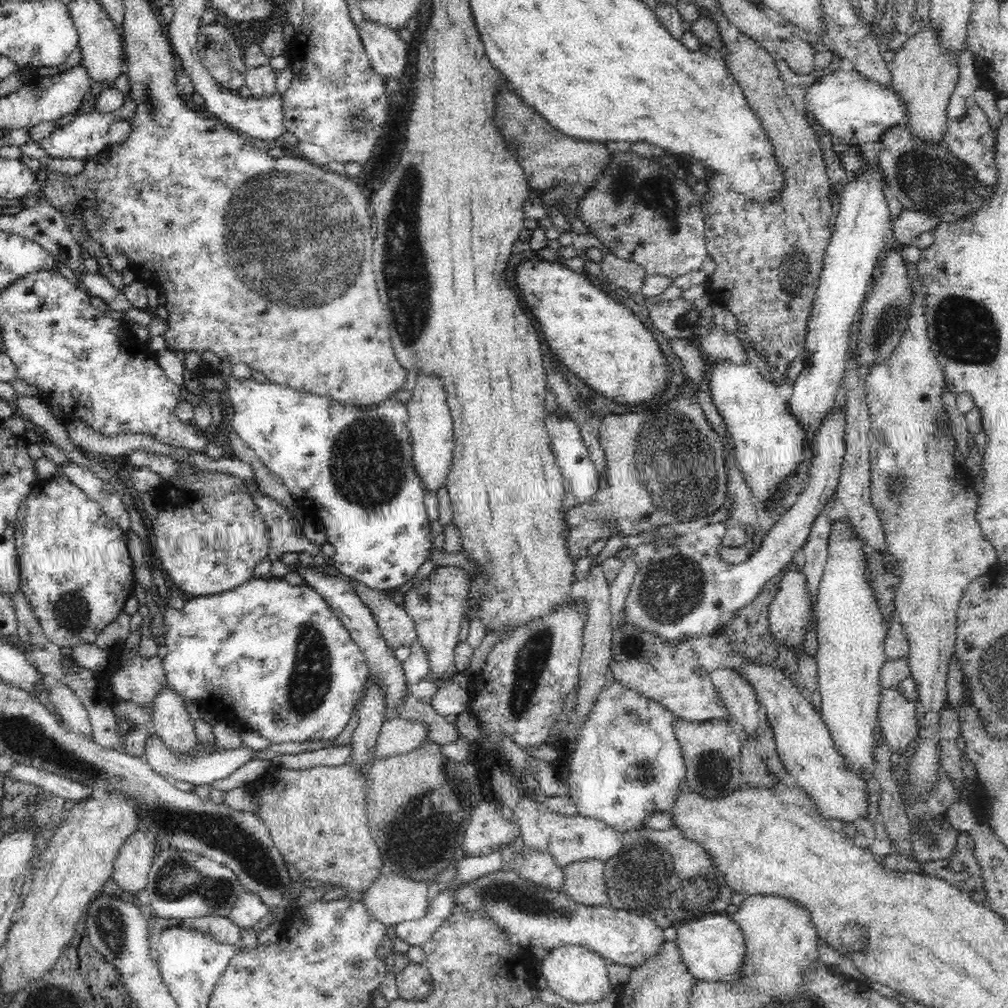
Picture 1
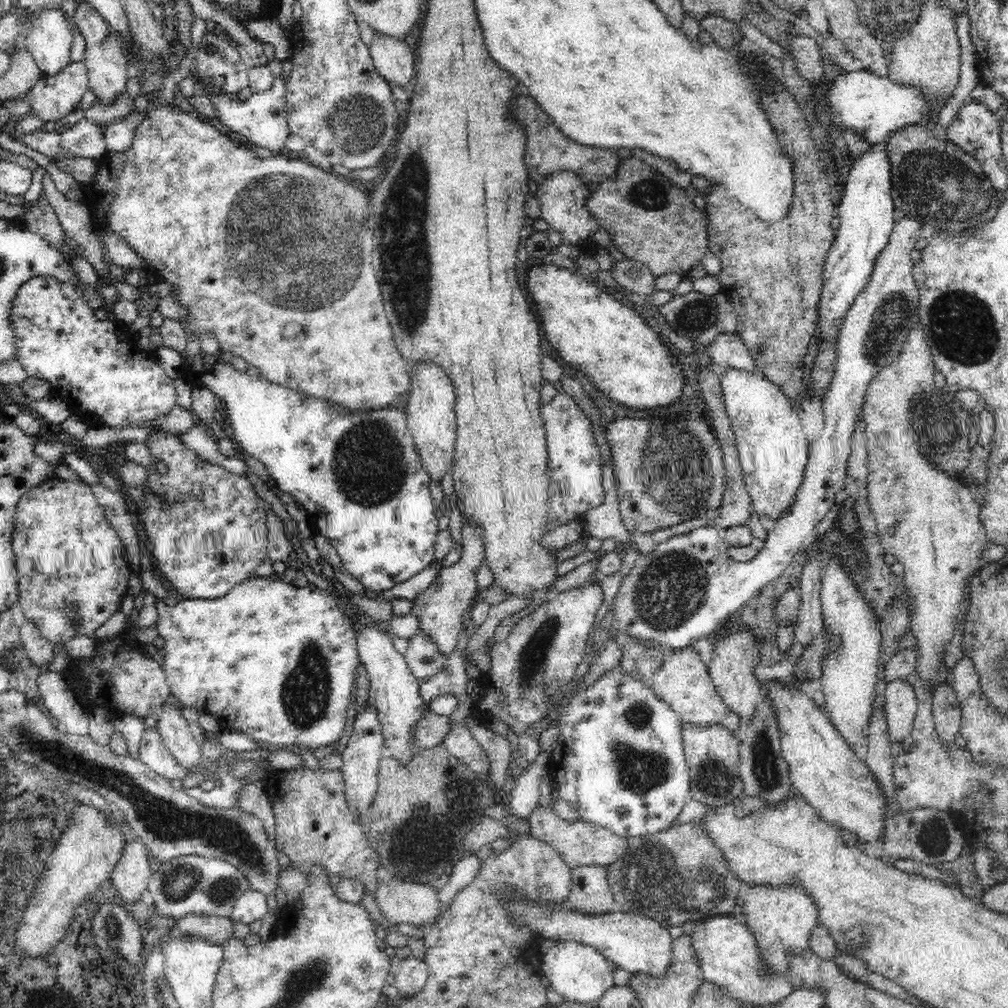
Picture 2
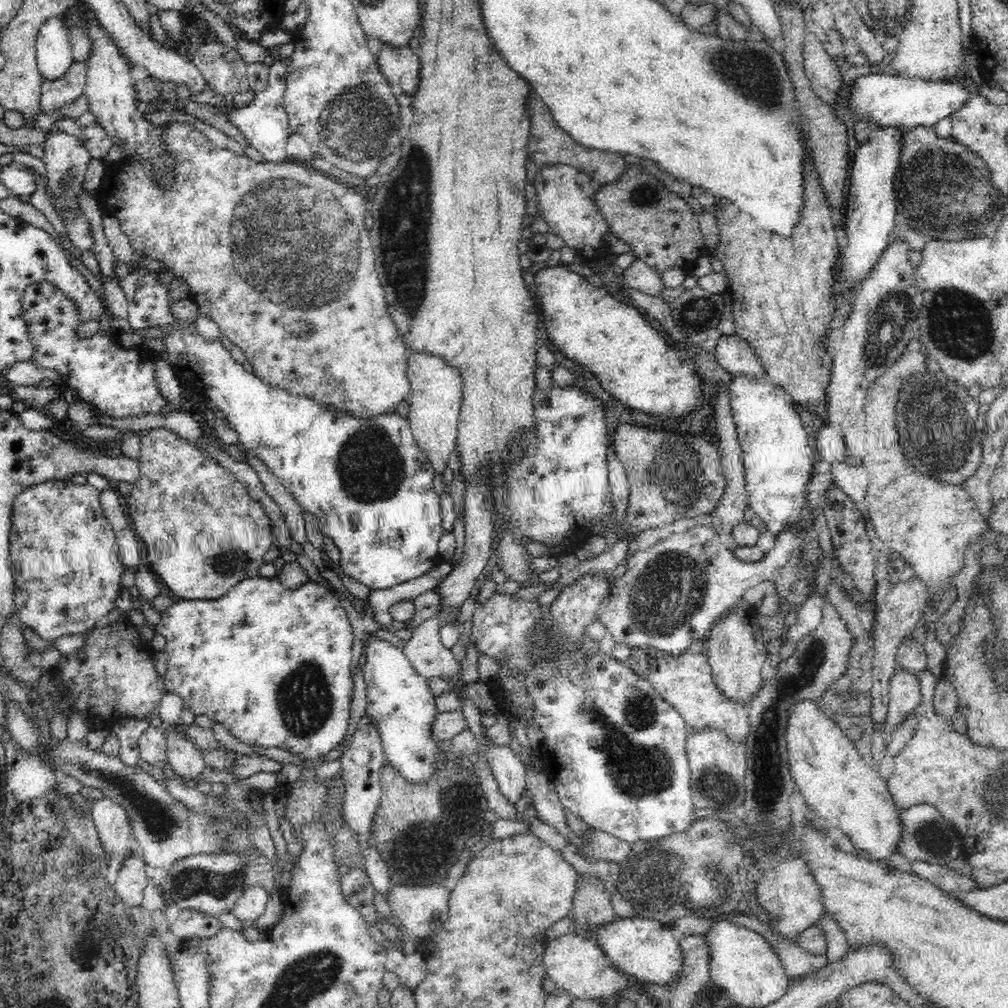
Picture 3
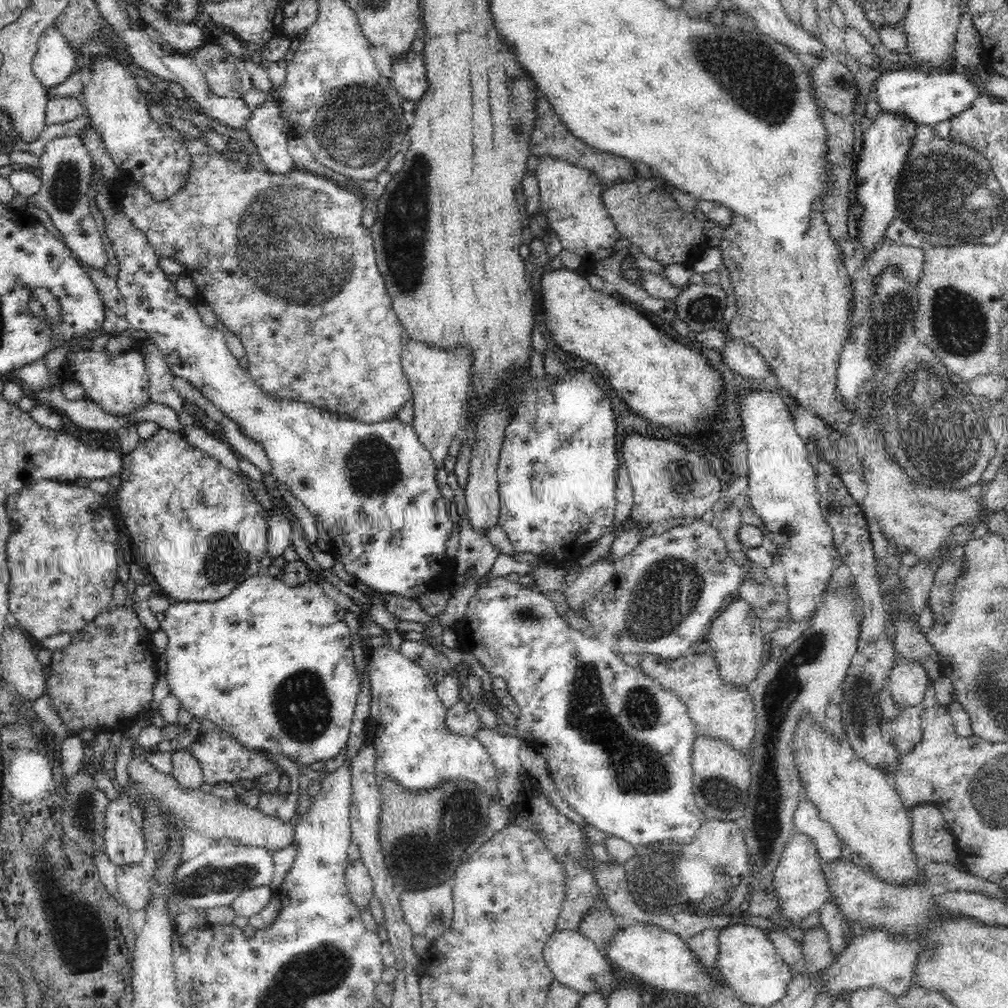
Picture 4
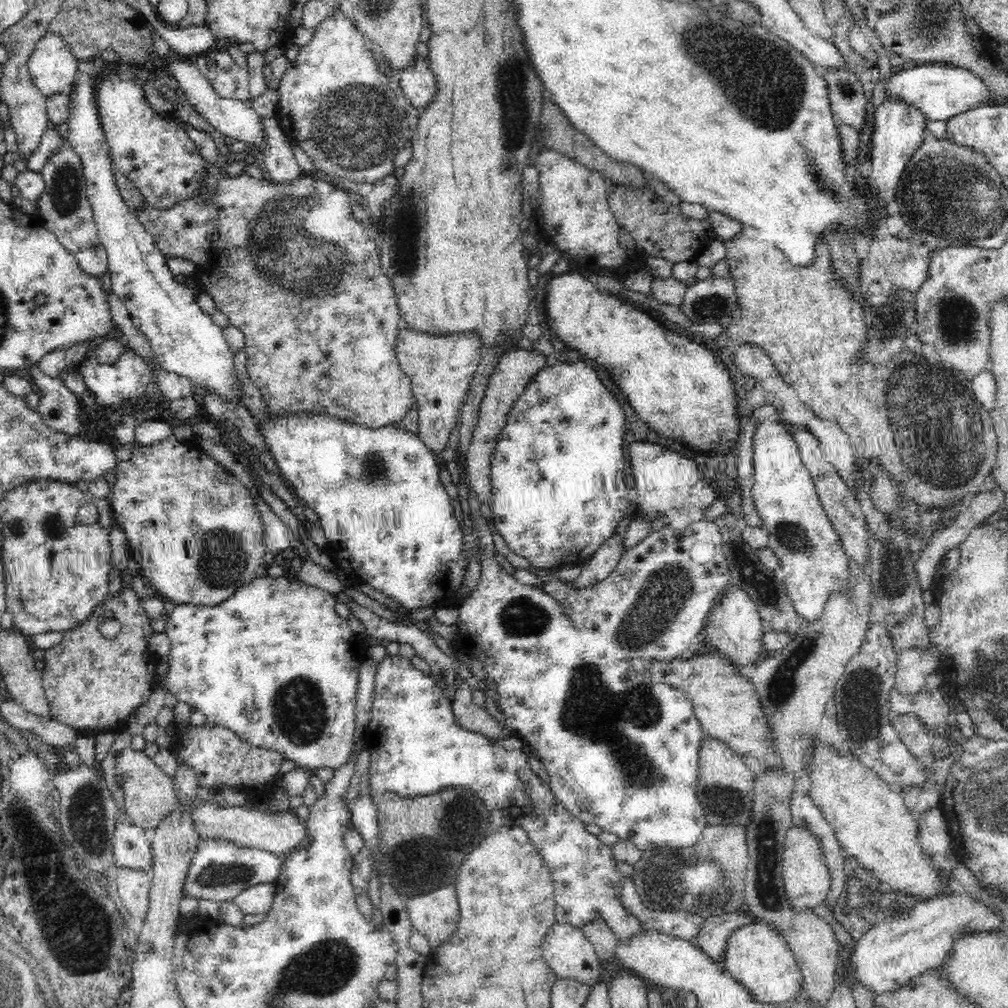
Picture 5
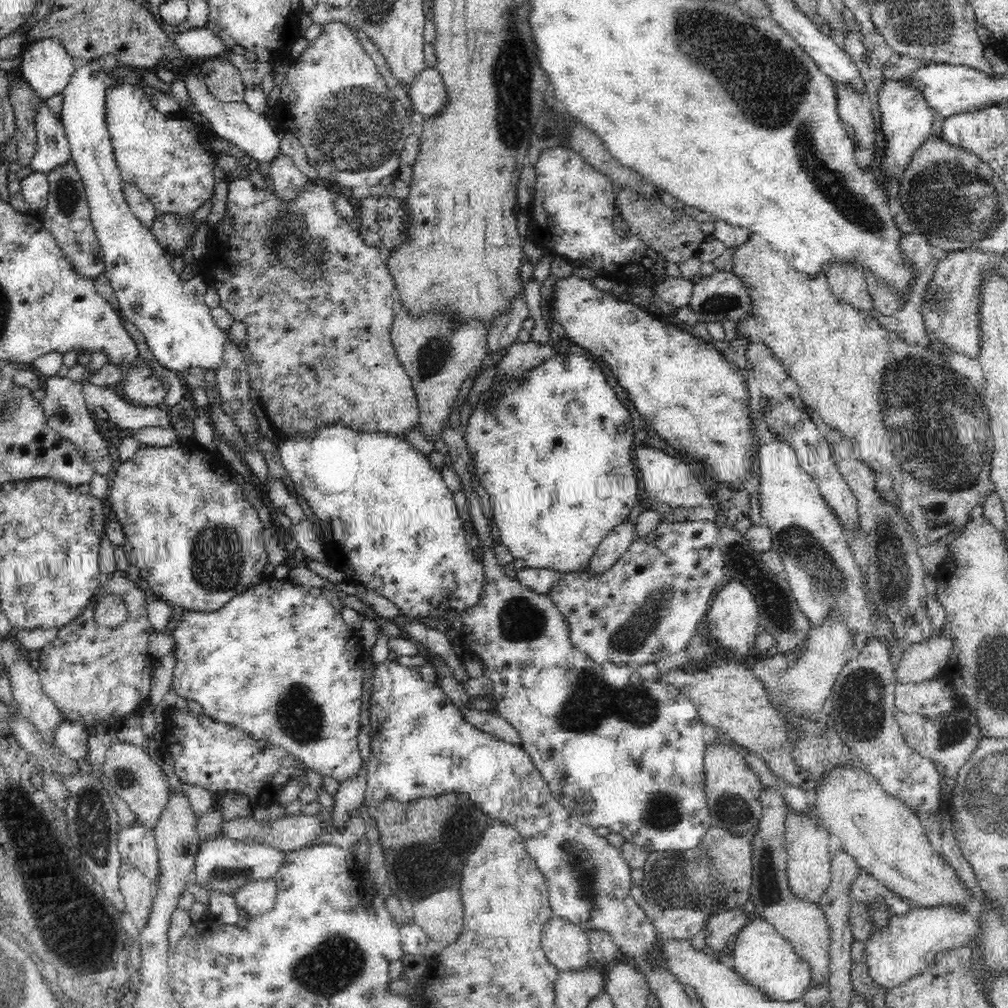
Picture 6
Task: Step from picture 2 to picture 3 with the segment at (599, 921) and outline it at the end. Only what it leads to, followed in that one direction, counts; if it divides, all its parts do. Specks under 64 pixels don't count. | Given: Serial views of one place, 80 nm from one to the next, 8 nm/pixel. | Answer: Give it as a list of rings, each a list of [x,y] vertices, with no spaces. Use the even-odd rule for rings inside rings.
[[[638,916],[616,919],[608,926],[600,928],[598,935],[586,938],[596,943],[617,970],[626,974],[631,980],[658,985],[670,984],[682,972],[679,936],[656,919]]]

